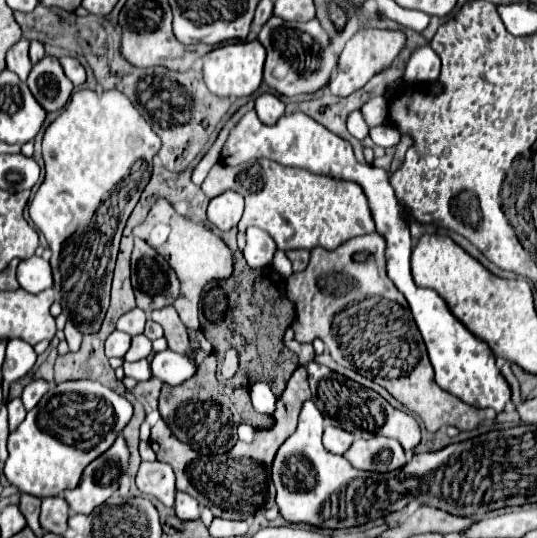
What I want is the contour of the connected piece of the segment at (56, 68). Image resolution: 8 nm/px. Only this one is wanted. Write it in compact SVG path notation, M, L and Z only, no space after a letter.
M46 55L32 67L28 87L32 95L38 99L38 103L46 107L46 111L62 109L74 91L74 85L66 77L60 61L52 55Z

